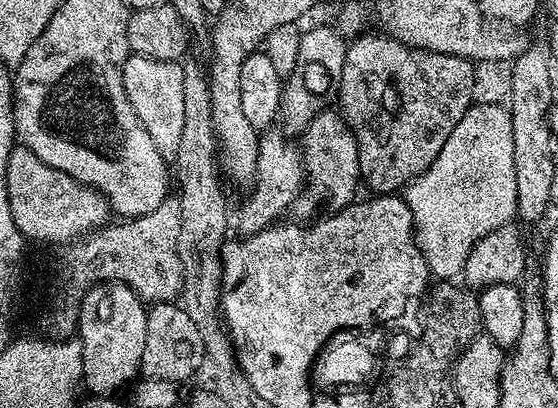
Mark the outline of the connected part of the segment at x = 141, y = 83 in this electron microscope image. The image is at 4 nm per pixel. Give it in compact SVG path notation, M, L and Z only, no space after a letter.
M128 55L123 67L123 85L129 98L129 106L133 106L141 126L149 130L153 146L157 146L164 160L174 161L177 146L181 146L181 133L185 126L185 78L182 63Z

